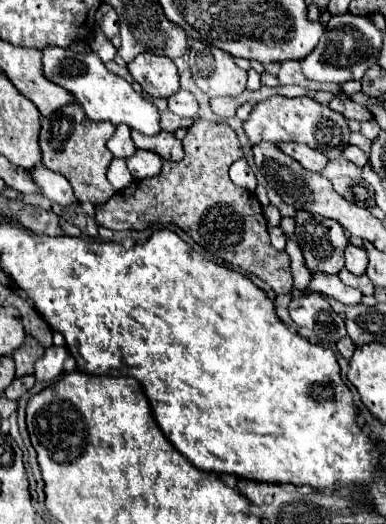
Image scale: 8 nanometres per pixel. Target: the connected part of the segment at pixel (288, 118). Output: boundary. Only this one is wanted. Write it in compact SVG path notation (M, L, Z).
M271 96L265 102L253 106L253 112L247 122L243 122L245 134L253 144L259 142L303 142L319 152L323 152L329 160L337 160L343 156L343 148L349 146L349 126L343 116L333 112L329 106L315 102L309 96Z

